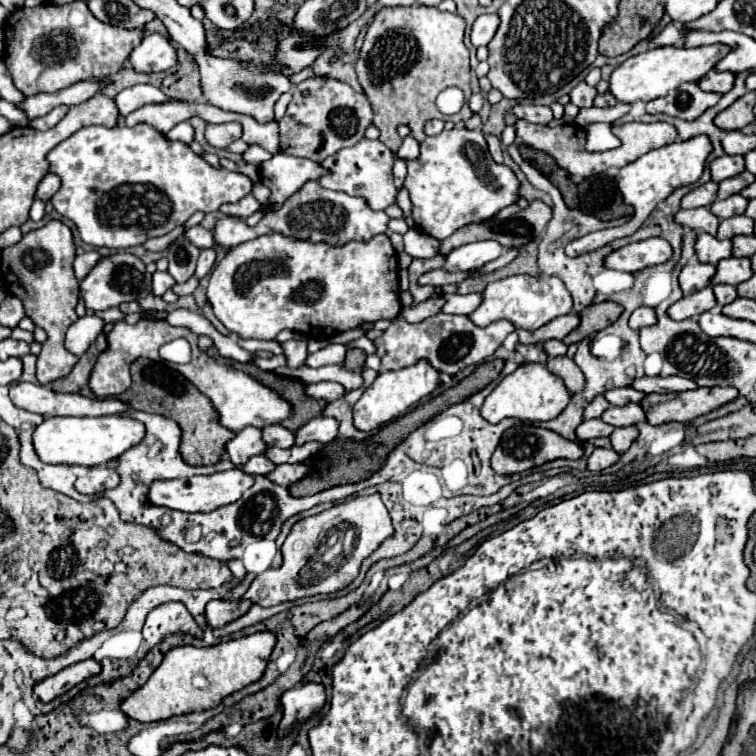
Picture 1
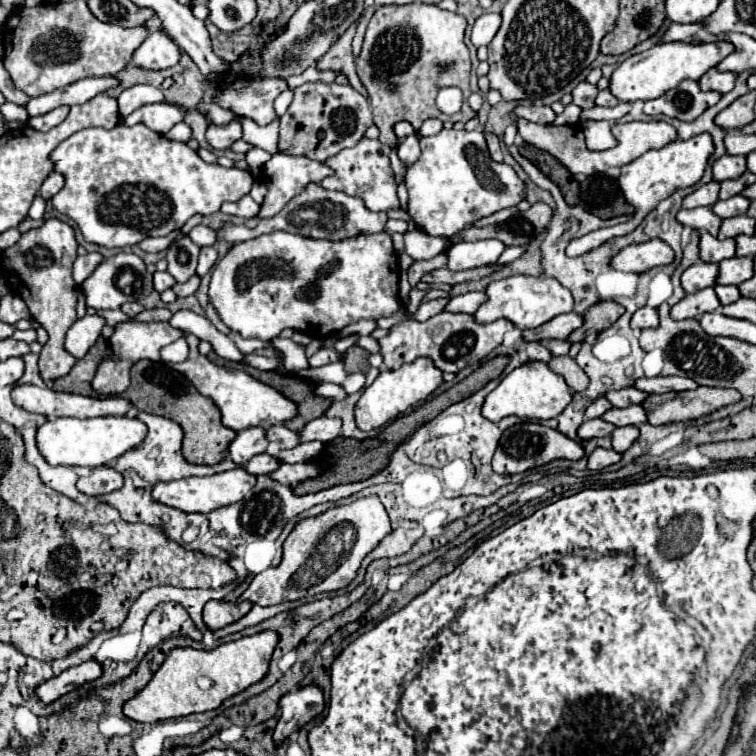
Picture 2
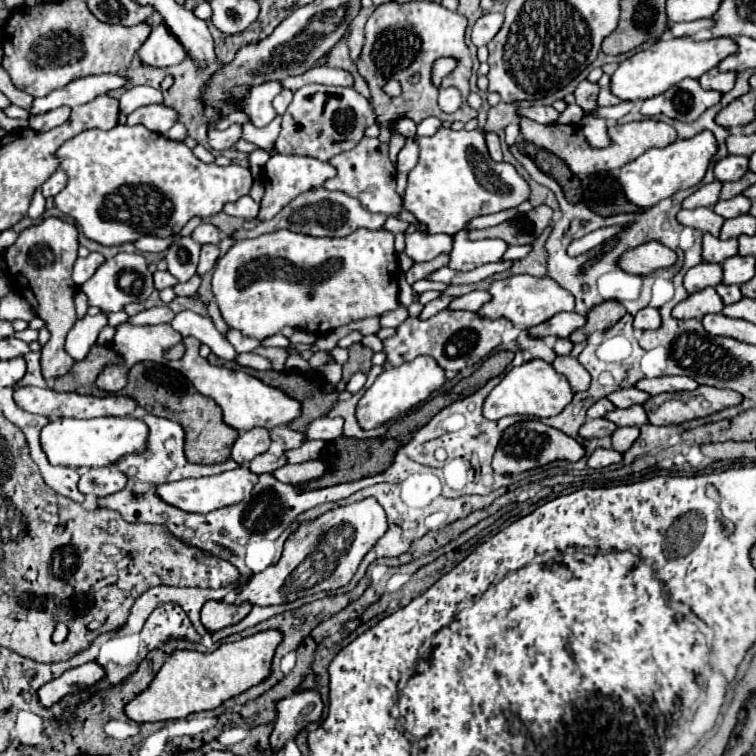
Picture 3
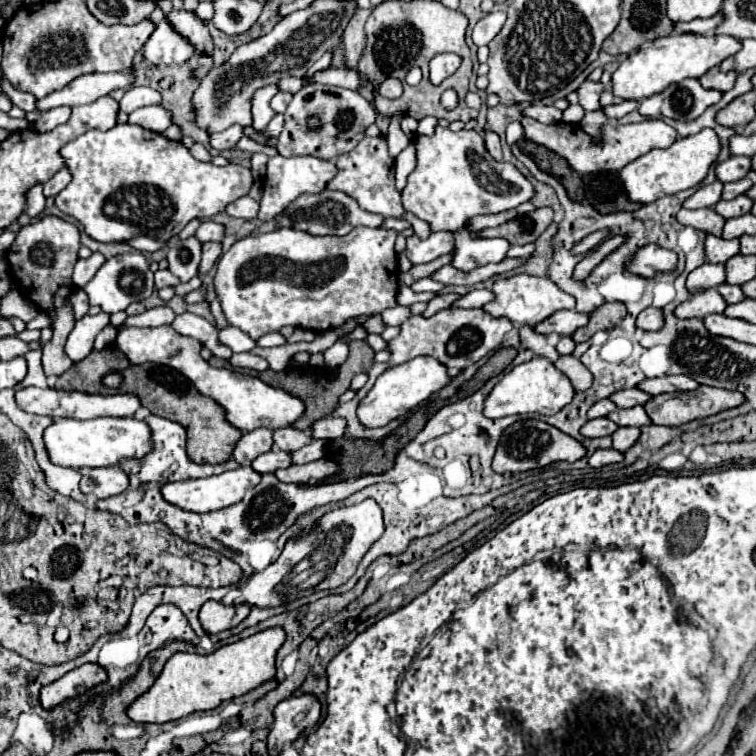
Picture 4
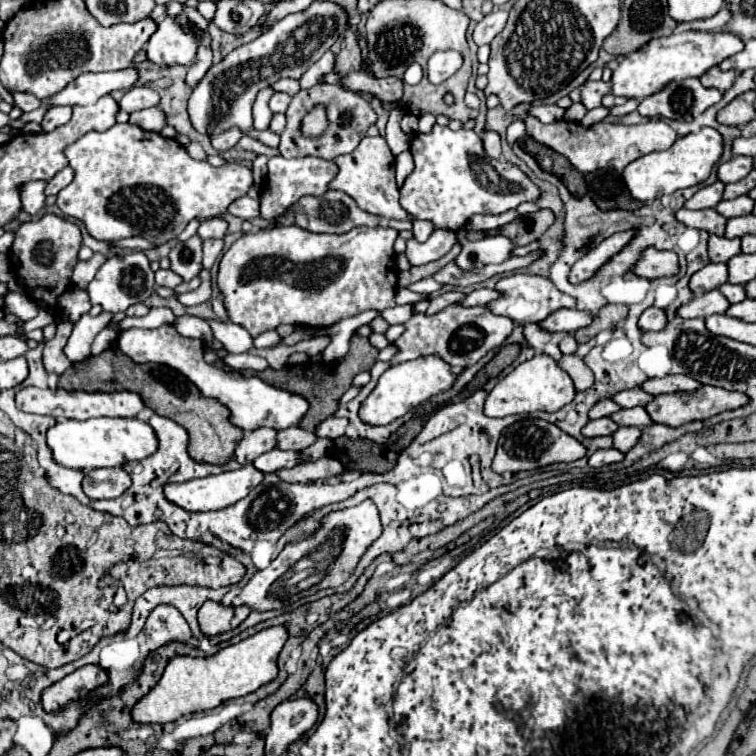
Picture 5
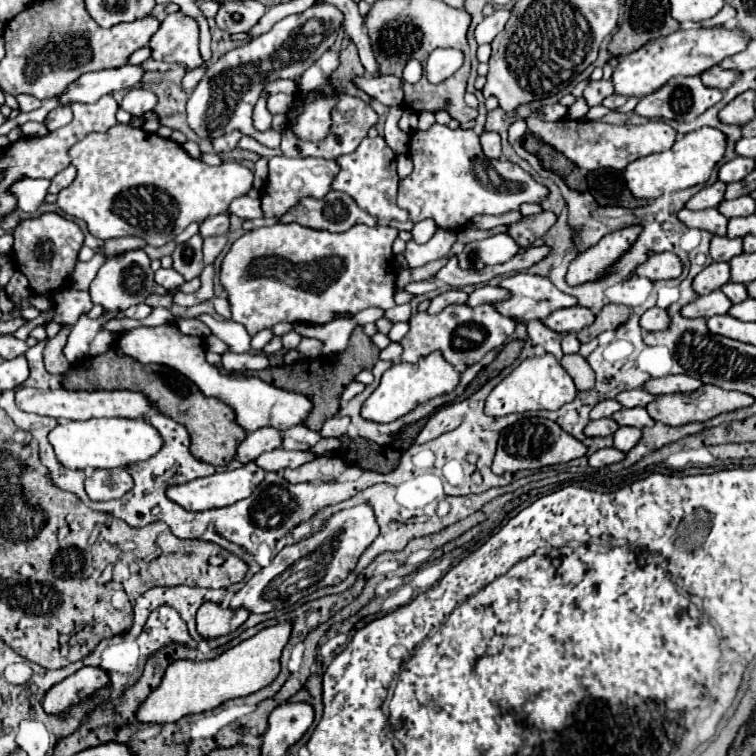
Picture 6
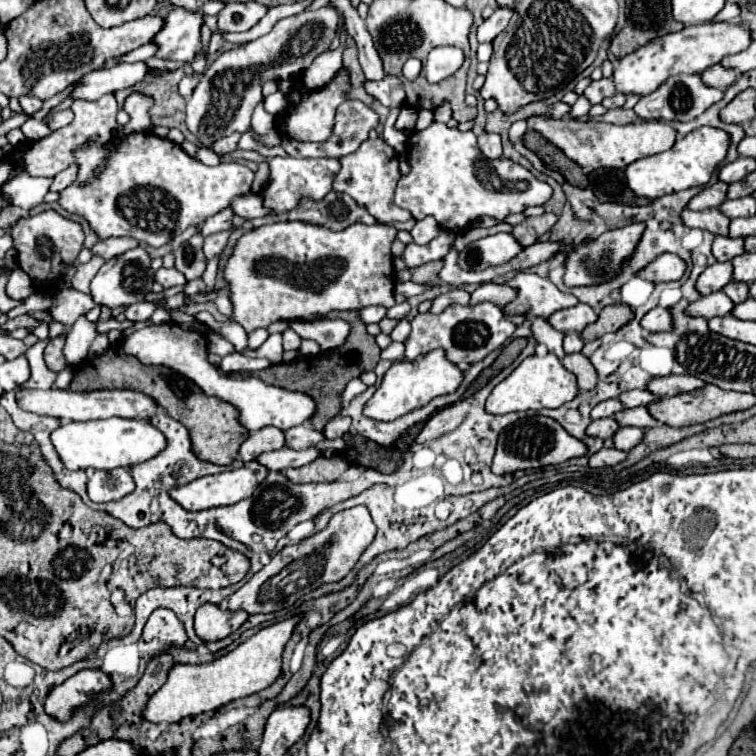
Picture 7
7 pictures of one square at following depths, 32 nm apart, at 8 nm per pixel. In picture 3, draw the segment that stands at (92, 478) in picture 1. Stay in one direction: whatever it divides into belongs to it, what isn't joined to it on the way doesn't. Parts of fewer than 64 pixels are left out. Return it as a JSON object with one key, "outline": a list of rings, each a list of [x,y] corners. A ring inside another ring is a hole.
{"outline":[[[104,466],[92,468],[88,474],[84,474],[78,482],[78,488],[82,494],[94,494],[98,498],[104,498],[120,492],[126,486],[126,482],[126,474],[120,472],[116,466]]]}

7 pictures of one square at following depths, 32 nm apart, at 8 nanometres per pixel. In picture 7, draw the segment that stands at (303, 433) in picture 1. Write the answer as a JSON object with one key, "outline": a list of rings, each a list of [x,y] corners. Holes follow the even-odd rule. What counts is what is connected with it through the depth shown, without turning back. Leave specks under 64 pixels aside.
{"outline":[[[336,416],[336,418],[332,418],[328,424],[326,424],[326,428],[324,428],[324,436],[326,438],[330,438],[330,440],[334,440],[334,438],[340,438],[340,436],[344,436],[344,434],[348,434],[350,432],[350,418],[346,418],[346,416]]]}

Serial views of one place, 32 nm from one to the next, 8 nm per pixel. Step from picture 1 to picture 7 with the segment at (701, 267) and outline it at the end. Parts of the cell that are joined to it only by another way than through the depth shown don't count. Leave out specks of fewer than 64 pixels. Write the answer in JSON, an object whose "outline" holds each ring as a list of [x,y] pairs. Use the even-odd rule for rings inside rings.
{"outline":[[[714,262],[712,266],[708,266],[698,282],[696,282],[696,288],[700,294],[712,294],[712,292],[718,292],[722,290],[728,282],[732,282],[732,276],[734,276],[734,266],[732,262]]]}

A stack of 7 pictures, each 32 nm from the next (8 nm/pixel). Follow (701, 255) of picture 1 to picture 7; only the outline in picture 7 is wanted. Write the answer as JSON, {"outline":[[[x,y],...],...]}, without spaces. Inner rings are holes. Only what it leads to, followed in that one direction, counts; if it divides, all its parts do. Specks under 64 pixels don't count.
{"outline":[[[716,236],[712,244],[712,254],[718,262],[732,260],[734,256],[744,254],[744,238],[730,238],[730,236]]]}

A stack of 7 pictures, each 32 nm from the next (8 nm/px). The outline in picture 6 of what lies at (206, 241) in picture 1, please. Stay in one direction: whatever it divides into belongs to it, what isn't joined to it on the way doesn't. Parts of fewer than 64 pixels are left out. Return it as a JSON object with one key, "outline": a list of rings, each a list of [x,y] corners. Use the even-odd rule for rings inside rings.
{"outline":[[[222,212],[222,214],[216,214],[200,224],[200,236],[208,238],[208,236],[224,234],[224,232],[228,232],[228,228],[230,228],[230,214]]]}

